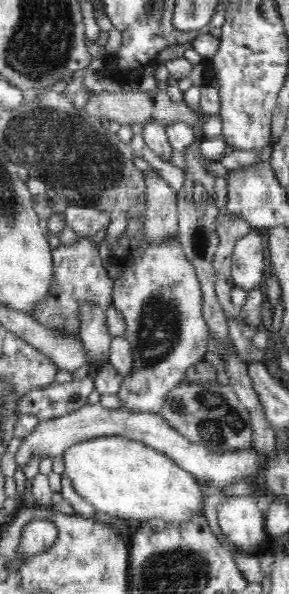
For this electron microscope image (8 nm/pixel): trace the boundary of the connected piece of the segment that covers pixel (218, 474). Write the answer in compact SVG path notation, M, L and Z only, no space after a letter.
M87 404L76 412L62 415L58 418L41 420L31 435L23 438L22 444L16 453L17 469L23 471L26 463L39 457L41 459L63 456L73 443L85 441L101 435L119 435L143 442L149 447L154 447L181 469L192 473L199 482L206 482L210 486L222 488L234 482L244 481L247 476L261 472L266 466L266 459L252 447L235 453L212 453L205 446L191 443L184 435L174 430L157 413L144 411L123 411L122 409L108 409L97 404Z

